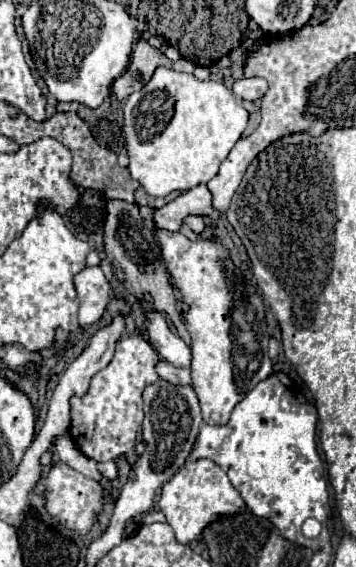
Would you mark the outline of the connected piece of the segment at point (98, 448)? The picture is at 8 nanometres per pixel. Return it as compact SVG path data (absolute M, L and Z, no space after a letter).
M122 337L116 345L114 359L106 369L94 375L88 393L84 397L74 397L70 435L84 455L92 459L118 459L120 455L134 451L136 433L140 431L144 417L142 389L160 379L154 369L156 363L158 353L144 337Z

